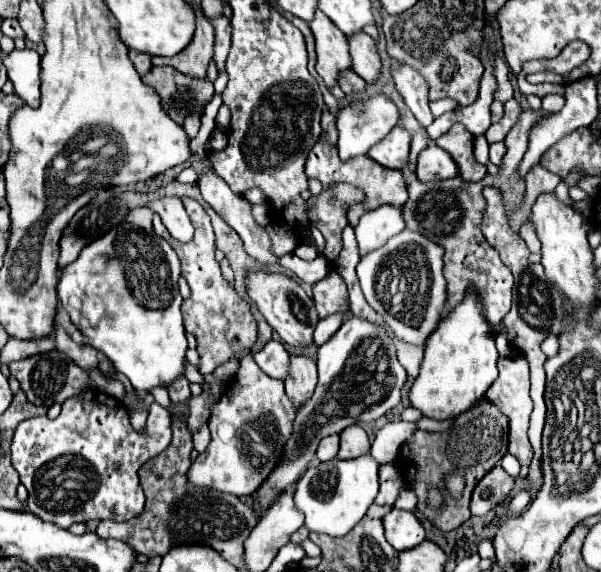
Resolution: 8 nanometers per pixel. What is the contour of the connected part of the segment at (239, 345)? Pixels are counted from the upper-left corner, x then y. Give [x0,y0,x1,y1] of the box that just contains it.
[154,198,256,375]

